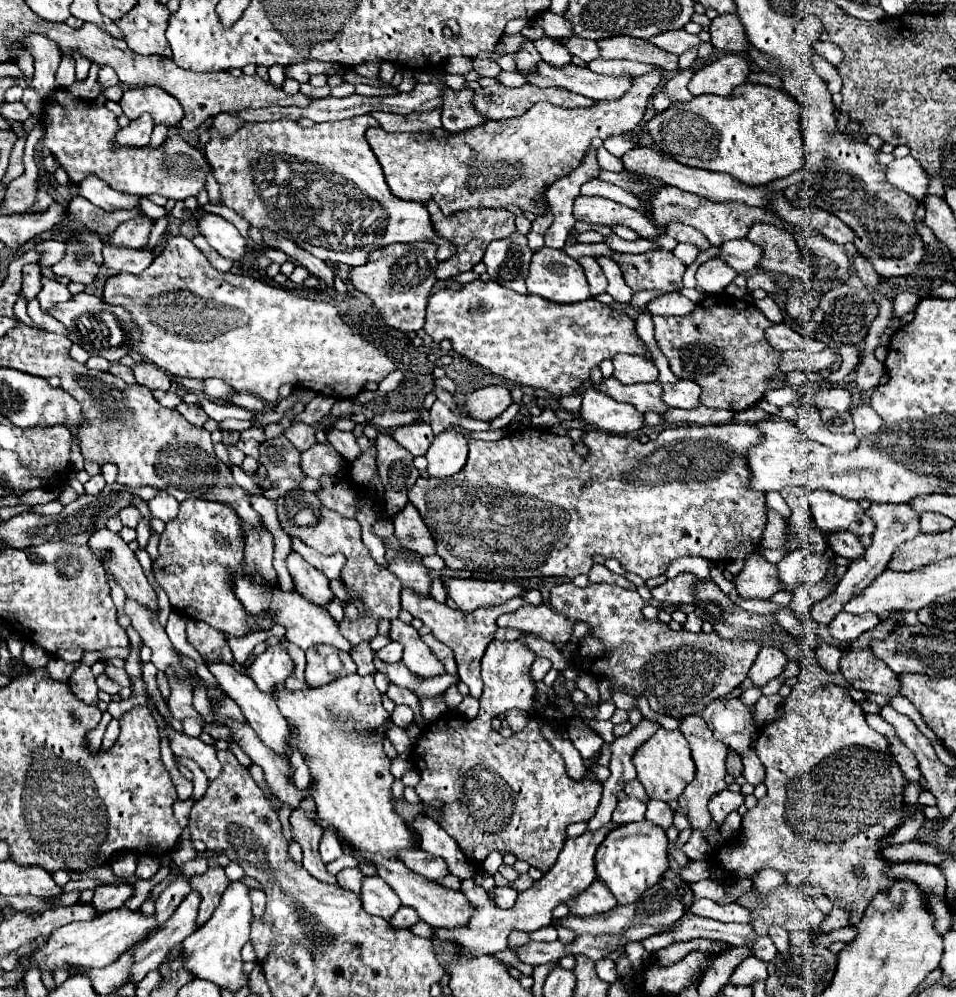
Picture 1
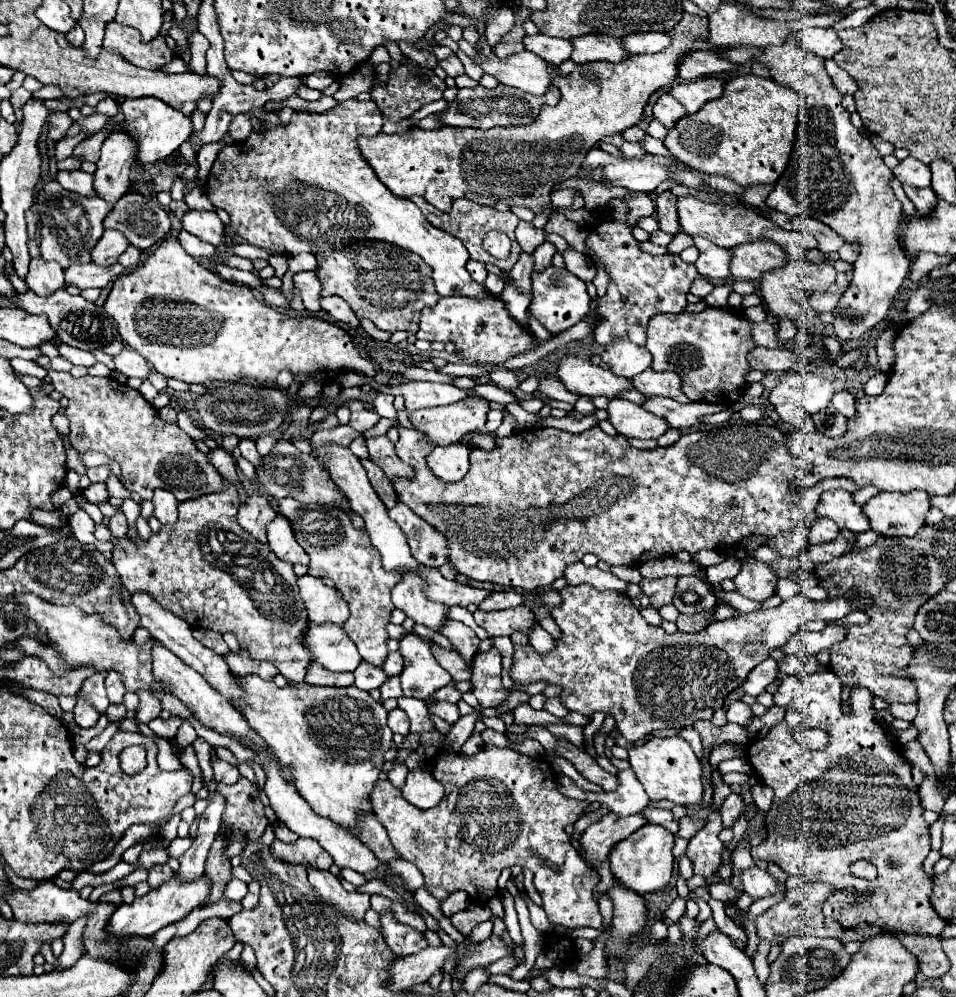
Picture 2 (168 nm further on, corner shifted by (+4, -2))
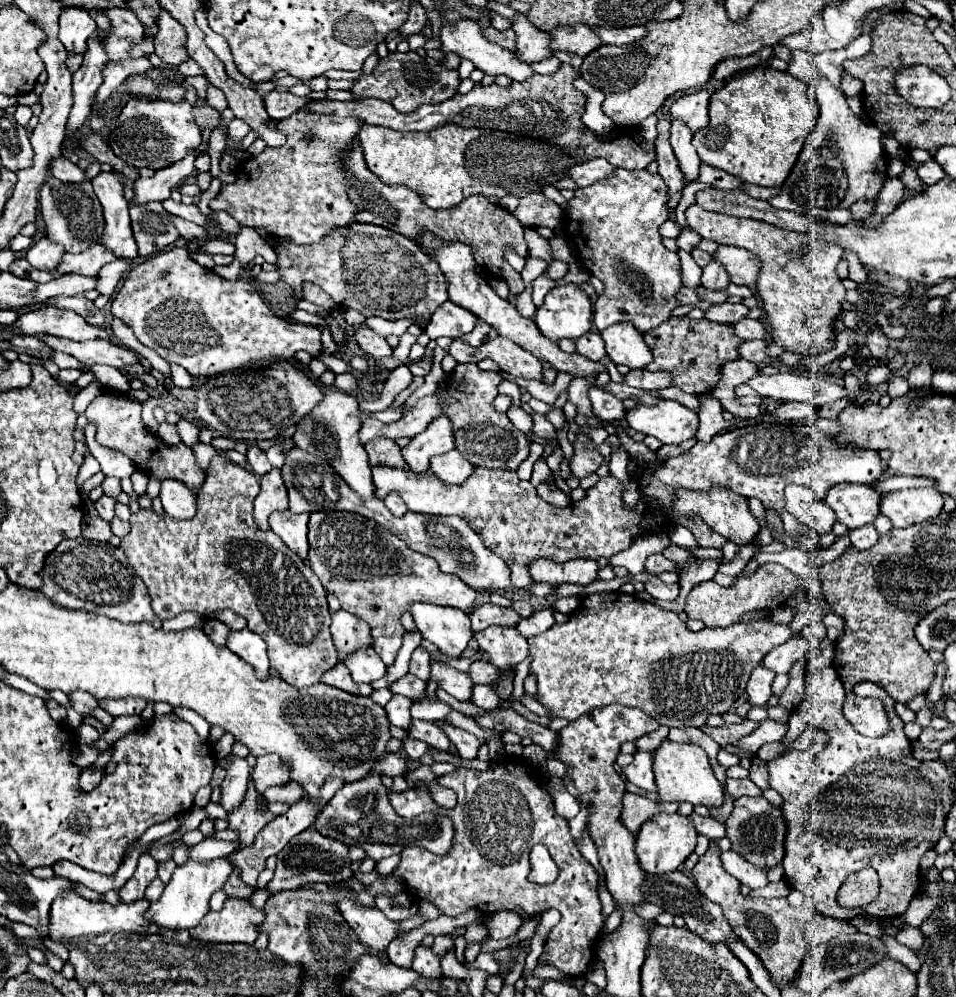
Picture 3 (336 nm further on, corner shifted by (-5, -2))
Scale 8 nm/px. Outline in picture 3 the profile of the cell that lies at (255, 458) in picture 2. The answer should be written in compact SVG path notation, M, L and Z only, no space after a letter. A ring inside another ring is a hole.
M248 447L248 455L246 457L248 457L248 463L252 467L252 473L256 473L256 475L266 475L272 469L266 453L256 449L256 447Z

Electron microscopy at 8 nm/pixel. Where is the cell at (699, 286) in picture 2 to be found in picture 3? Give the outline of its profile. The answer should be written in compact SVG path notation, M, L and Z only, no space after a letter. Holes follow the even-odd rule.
M682 287L682 291L678 291L678 303L682 303L682 305L698 305L700 303L700 299L698 299L698 295L696 295L696 289L686 289L686 287Z

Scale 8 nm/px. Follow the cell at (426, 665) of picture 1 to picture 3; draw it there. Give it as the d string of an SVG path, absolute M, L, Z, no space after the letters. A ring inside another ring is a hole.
M432 661L432 679L430 681L436 681L440 689L450 693L458 701L464 701L464 703L472 701L474 681L468 677L468 673L460 673L456 669L448 667L446 663Z

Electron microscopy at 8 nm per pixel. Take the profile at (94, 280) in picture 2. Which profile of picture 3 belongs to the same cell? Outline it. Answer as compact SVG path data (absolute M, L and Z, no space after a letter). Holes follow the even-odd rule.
M62 275L50 283L38 285L34 291L34 303L32 305L44 305L48 299L60 297L60 295L78 295L88 289L94 289L96 277L82 277L82 275Z

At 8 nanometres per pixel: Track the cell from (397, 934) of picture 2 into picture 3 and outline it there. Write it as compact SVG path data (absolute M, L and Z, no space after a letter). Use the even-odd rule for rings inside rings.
M418 945L416 955L414 955L414 971L426 979L440 979L442 977L442 967L440 959L432 953L432 949Z

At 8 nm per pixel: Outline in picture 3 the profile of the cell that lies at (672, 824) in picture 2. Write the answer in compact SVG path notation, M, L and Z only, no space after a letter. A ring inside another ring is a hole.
M692 813L690 819L692 819L696 831L698 831L700 835L708 837L710 841L718 841L718 839L724 837L724 825L718 823L716 819L712 819L712 817L700 817L700 815L696 815L696 813Z

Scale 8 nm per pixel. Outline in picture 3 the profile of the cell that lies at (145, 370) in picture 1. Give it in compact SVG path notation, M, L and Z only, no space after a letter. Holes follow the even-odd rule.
M38 335L42 343L46 343L52 351L68 353L76 357L84 365L110 365L122 367L128 363L138 363L138 355L126 347L114 345L112 341L68 341L68 339L50 339L50 335Z

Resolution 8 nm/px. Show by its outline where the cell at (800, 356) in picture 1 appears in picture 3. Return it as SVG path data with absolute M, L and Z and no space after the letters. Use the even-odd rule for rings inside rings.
M744 341L738 347L738 353L742 359L752 361L752 363L766 363L768 355L766 355L766 343L760 341Z

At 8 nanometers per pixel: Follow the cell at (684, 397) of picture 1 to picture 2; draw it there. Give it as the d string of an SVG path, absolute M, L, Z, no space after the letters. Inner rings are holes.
M653 369L639 373L635 379L631 379L633 387L637 391L641 391L645 397L671 397L671 399L683 399L683 391L681 391L681 379L671 373L657 373Z

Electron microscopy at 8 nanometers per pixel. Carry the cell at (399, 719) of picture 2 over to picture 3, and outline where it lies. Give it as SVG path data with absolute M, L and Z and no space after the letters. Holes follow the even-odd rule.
M412 721L410 737L424 741L424 743L428 743L430 747L434 747L434 749L438 749L438 751L458 755L458 749L450 743L448 735L446 735L440 727L434 727L434 723L426 723L426 721Z

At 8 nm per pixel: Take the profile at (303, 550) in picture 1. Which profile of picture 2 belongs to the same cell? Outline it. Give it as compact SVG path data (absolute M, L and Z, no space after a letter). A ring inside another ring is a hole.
M277 515L269 525L267 525L267 537L269 537L269 547L275 551L275 555L281 561L287 561L291 565L309 565L309 557L305 555L303 547L295 541L295 535L289 527L289 521L283 515Z

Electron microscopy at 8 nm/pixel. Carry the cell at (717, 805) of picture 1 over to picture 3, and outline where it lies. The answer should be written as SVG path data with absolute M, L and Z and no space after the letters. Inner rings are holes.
M740 797L734 801L734 811L726 821L726 837L732 841L732 851L748 859L752 865L768 871L784 859L786 821L780 807L770 805L764 797Z

